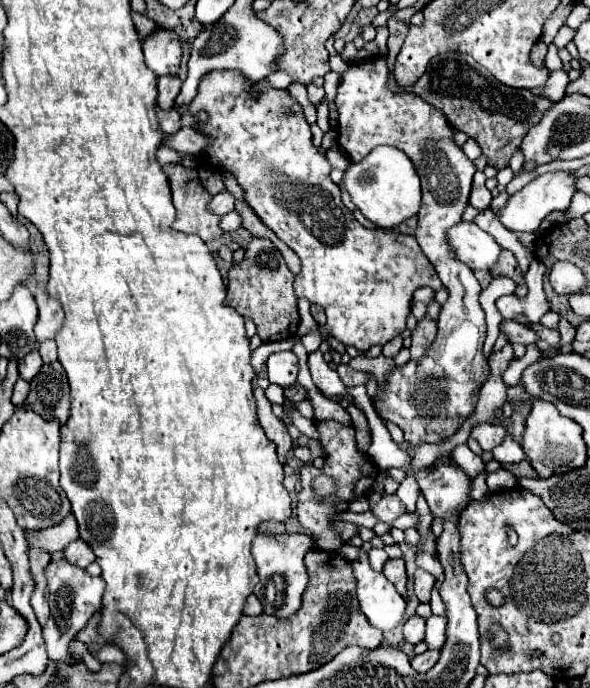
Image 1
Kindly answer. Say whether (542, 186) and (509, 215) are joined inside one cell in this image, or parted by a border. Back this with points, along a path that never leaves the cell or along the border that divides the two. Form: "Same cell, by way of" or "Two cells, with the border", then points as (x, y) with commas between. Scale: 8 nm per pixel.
Same cell, by way of (530, 207)

